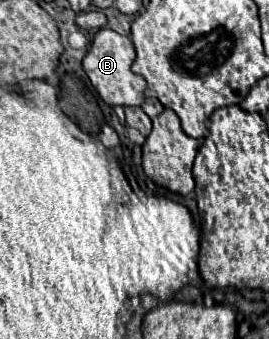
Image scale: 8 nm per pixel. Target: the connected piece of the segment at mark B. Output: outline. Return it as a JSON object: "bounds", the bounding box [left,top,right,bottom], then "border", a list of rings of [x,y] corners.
{"bounds":[83,27,145,107],"border":[[[105,27],[105,29],[99,29],[93,43],[91,43],[91,49],[87,51],[85,59],[83,59],[83,69],[87,73],[87,77],[91,79],[95,91],[99,93],[99,97],[115,107],[115,105],[143,105],[143,95],[145,95],[145,79],[137,73],[131,71],[131,63],[135,59],[135,49],[131,39],[125,37],[125,35],[119,35],[117,31]]]}

